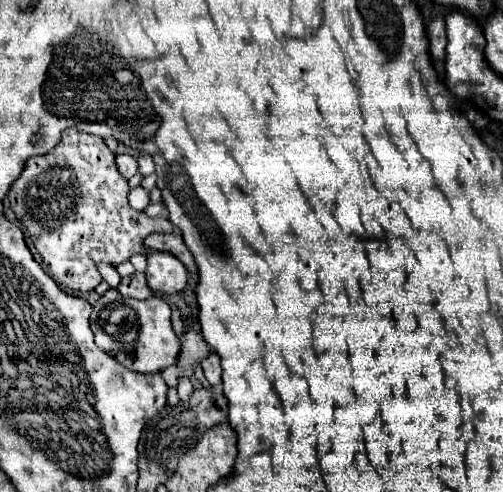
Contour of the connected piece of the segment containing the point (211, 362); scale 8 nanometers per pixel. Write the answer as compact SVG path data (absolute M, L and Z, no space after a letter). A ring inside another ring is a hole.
M211 352L203 362L201 362L203 374L207 378L207 382L211 386L219 386L221 384L221 366L219 366L219 356L215 352Z

